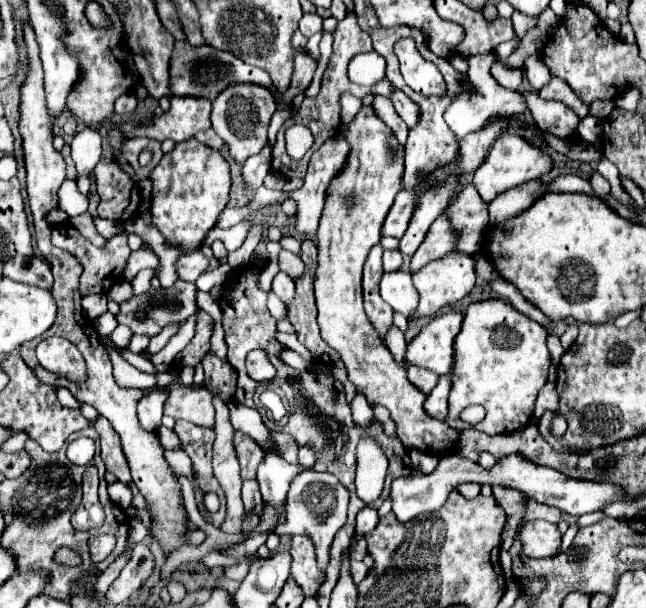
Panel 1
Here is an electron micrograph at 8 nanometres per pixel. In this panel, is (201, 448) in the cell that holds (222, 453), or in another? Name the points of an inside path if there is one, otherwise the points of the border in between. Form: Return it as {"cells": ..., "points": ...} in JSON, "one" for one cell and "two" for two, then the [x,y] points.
{"cells":"two","points":[[215,433],[216,439],[212,448],[212,470],[226,497],[226,517],[220,528]]}

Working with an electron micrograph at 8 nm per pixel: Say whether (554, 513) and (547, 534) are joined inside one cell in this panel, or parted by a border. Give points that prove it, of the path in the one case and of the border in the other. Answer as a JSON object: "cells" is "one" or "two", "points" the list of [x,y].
{"cells":"two","points":[[521,525],[530,520],[545,520],[548,522],[557,521]]}

